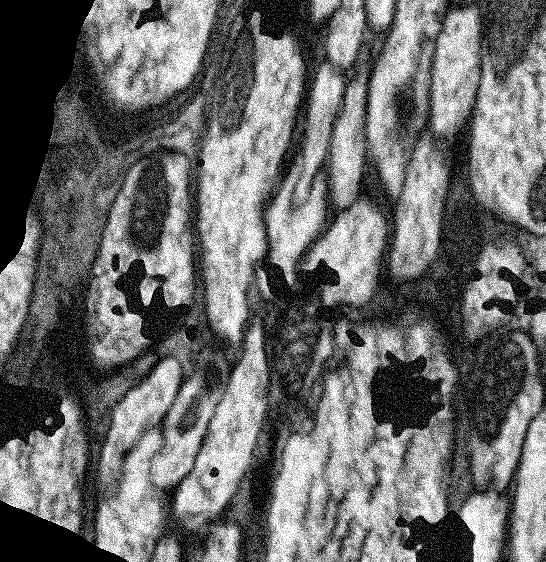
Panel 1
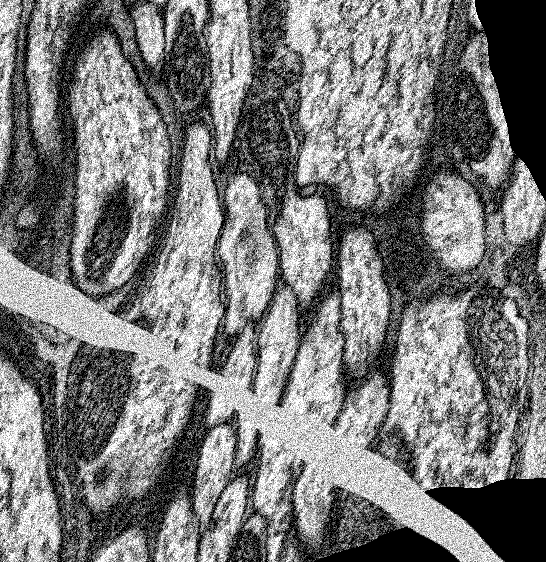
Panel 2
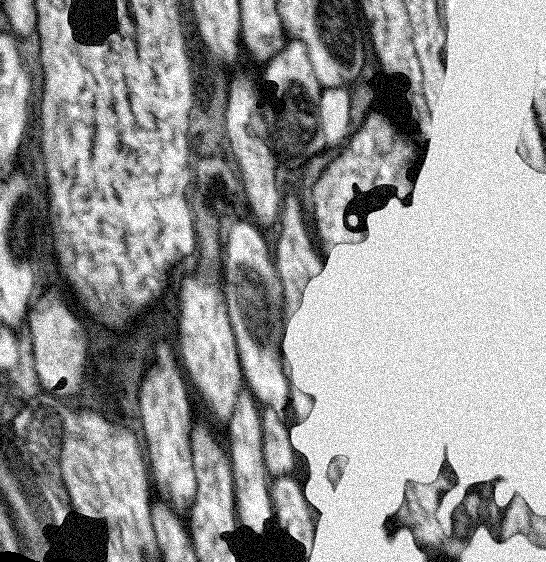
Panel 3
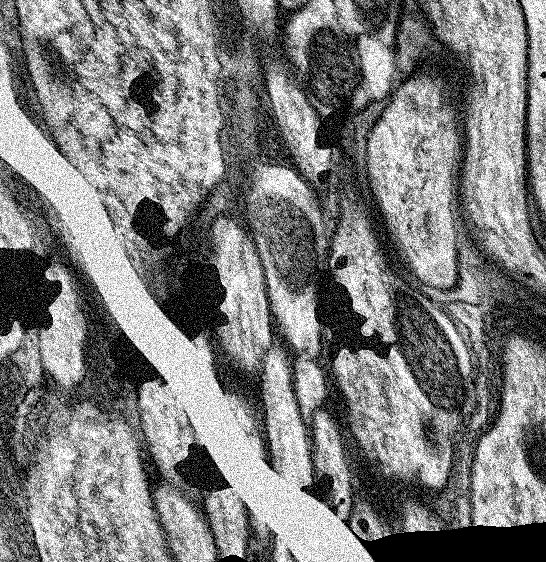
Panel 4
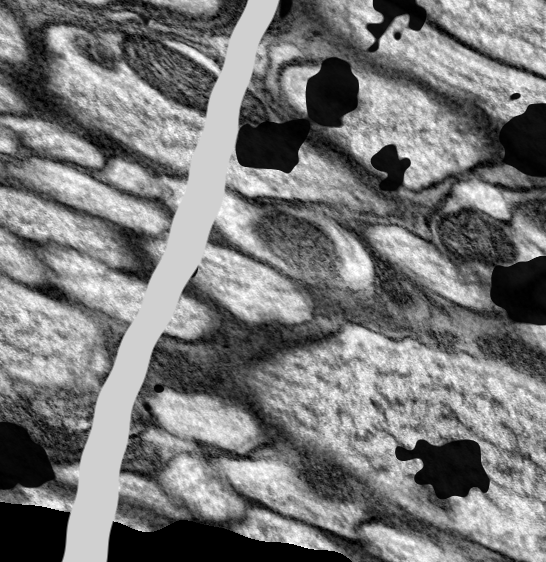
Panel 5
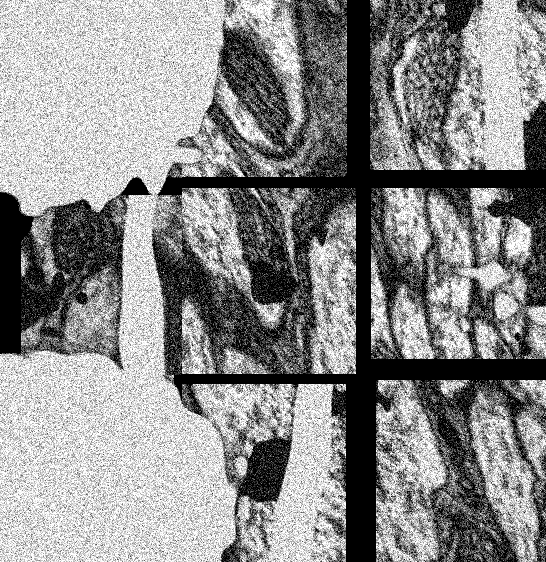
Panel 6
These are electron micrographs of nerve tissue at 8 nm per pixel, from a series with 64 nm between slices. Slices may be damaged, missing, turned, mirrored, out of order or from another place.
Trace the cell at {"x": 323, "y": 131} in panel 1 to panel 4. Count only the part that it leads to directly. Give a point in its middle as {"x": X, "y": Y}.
{"x": 308, "y": 383}

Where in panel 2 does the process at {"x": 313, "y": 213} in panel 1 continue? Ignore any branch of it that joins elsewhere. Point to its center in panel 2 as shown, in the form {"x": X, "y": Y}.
{"x": 250, "y": 252}

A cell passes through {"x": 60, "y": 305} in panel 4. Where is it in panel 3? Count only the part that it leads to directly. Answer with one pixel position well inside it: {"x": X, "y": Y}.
{"x": 58, "y": 337}

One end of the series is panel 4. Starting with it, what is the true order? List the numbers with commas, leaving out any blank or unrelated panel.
4, 5, 3, 2, 6, 1

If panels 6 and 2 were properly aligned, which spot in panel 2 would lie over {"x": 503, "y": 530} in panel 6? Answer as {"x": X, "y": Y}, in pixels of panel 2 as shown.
{"x": 241, "y": 100}

